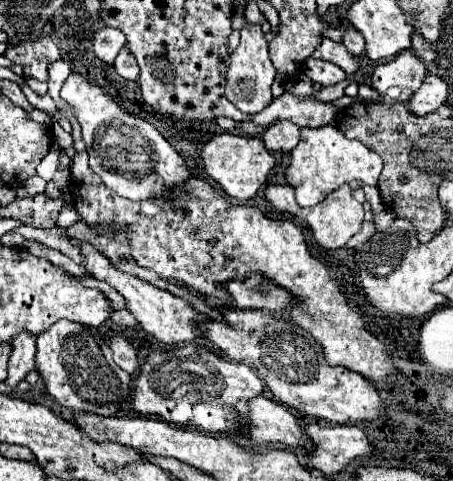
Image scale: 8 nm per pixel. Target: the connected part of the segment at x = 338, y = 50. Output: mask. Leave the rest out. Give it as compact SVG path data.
M323 38L321 46L315 48L315 52L311 54L311 58L319 58L319 60L333 62L333 64L341 66L347 74L353 74L359 68L359 64L361 64L361 58L351 56L341 42L333 42L329 38Z

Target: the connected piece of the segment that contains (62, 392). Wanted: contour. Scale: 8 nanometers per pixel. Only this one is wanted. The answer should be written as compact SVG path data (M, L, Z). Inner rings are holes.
M61 320L37 336L35 368L45 380L47 392L61 406L75 412L117 416L131 394L131 376L117 368L107 340L97 328L85 328L77 322Z

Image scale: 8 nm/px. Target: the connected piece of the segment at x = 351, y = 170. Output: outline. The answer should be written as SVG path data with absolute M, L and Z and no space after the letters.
M333 126L301 128L301 140L291 150L291 164L287 168L287 182L295 186L295 196L301 206L313 206L325 198L325 194L337 190L341 184L363 182L367 186L377 186L379 172L383 168L381 156L361 144L359 140L349 140L345 134Z

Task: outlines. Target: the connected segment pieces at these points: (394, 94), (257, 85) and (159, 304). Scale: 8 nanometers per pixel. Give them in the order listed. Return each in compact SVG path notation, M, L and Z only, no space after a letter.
M409 50L397 54L395 60L379 64L371 76L371 86L383 94L383 102L409 102L427 76L427 66Z
M245 24L241 28L241 42L231 52L231 62L227 68L227 82L225 82L225 96L245 114L261 112L271 100L271 84L275 78L275 68L269 58L269 44L259 24Z
M81 244L81 252L85 256L83 260L83 268L97 280L105 280L107 284L111 284L121 296L125 296L127 300L127 310L137 318L137 322L143 326L143 330L151 336L155 336L159 342L163 344L181 344L181 342L193 342L197 338L201 338L201 332L197 332L197 324L201 320L205 320L205 316L199 316L193 308L189 308L183 300L173 298L167 290L159 290L153 284L135 278L131 274L119 272L115 270L109 260L105 256L101 256L101 252L89 244Z

